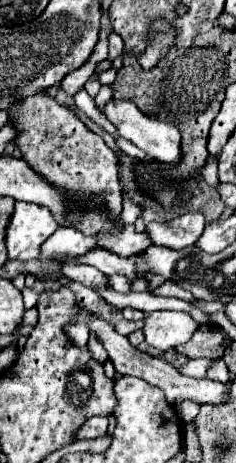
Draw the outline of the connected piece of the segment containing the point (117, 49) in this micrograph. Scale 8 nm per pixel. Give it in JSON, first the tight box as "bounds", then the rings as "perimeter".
{"bounds":[108,32,124,62],"perimeter":[[[112,32],[112,34],[108,36],[108,46],[110,46],[108,60],[112,62],[112,60],[116,60],[116,58],[122,54],[122,46],[124,46],[124,42],[122,42],[122,38],[120,38],[116,32]]]}

